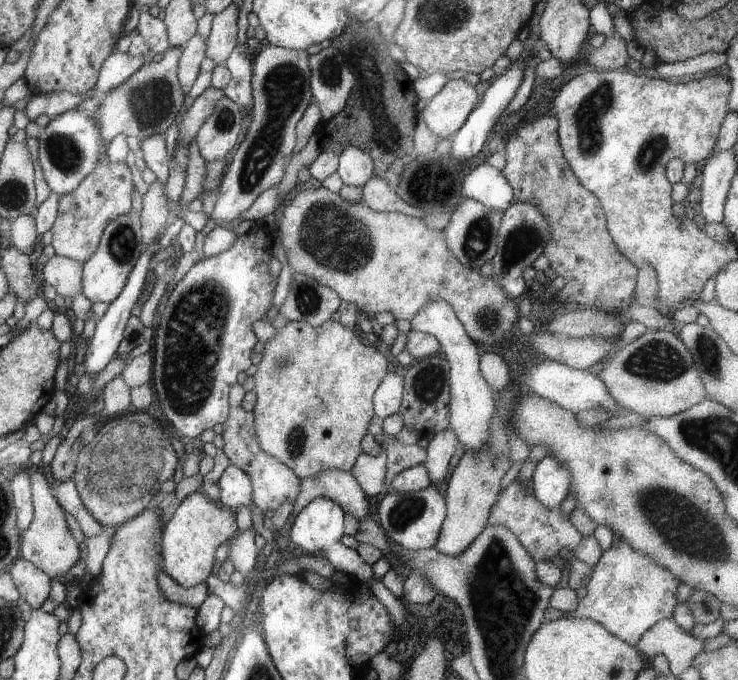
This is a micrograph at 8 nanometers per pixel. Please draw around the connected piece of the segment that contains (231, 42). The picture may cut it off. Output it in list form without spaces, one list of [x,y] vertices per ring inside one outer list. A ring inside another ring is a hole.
[[[231,3],[212,17],[209,36],[206,38],[205,56],[216,65],[223,64],[235,46],[237,32],[237,6]]]

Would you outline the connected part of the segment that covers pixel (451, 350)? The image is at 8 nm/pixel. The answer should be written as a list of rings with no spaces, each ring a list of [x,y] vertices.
[[[437,299],[424,305],[409,322],[411,329],[435,337],[440,344],[444,358],[450,366],[448,426],[453,429],[460,442],[460,451],[467,449],[476,451],[488,437],[489,419],[495,406],[493,391],[485,382],[478,367],[478,356],[482,349],[466,333],[463,325],[456,319],[454,310],[444,300]]]

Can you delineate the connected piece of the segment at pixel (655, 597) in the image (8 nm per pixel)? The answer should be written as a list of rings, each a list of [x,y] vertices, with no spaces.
[[[615,537],[615,540],[602,551],[599,560],[592,566],[589,582],[585,586],[585,597],[578,599],[577,608],[570,615],[580,619],[591,619],[619,640],[634,646],[641,635],[658,620],[672,616],[673,606],[677,602],[674,592],[679,582],[680,580],[673,576],[669,569],[655,564],[651,557],[631,548],[623,539]]]

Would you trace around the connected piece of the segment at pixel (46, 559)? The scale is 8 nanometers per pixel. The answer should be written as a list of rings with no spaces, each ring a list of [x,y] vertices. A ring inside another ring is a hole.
[[[31,468],[29,471],[32,492],[33,514],[31,522],[21,532],[18,557],[31,562],[48,577],[61,576],[77,562],[79,549],[71,532],[67,529],[64,519],[64,510],[56,501],[54,490],[43,477],[39,468]]]

